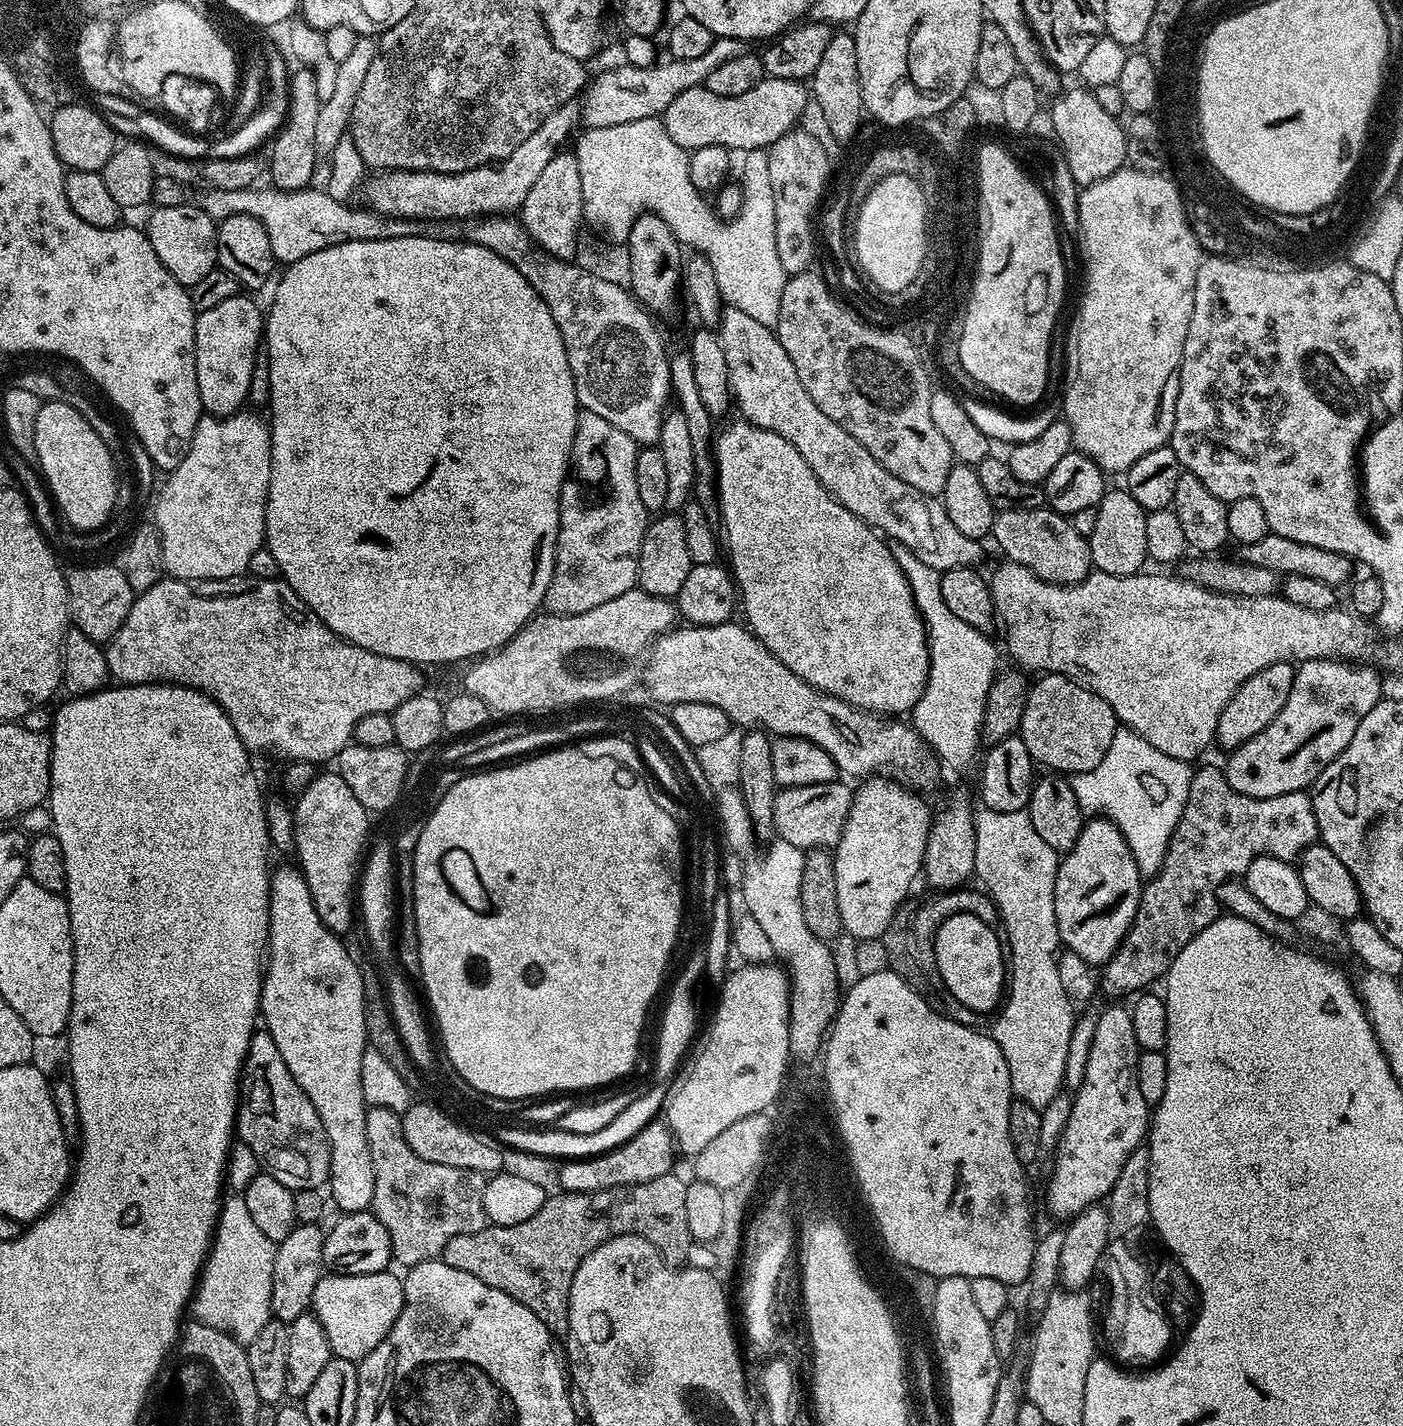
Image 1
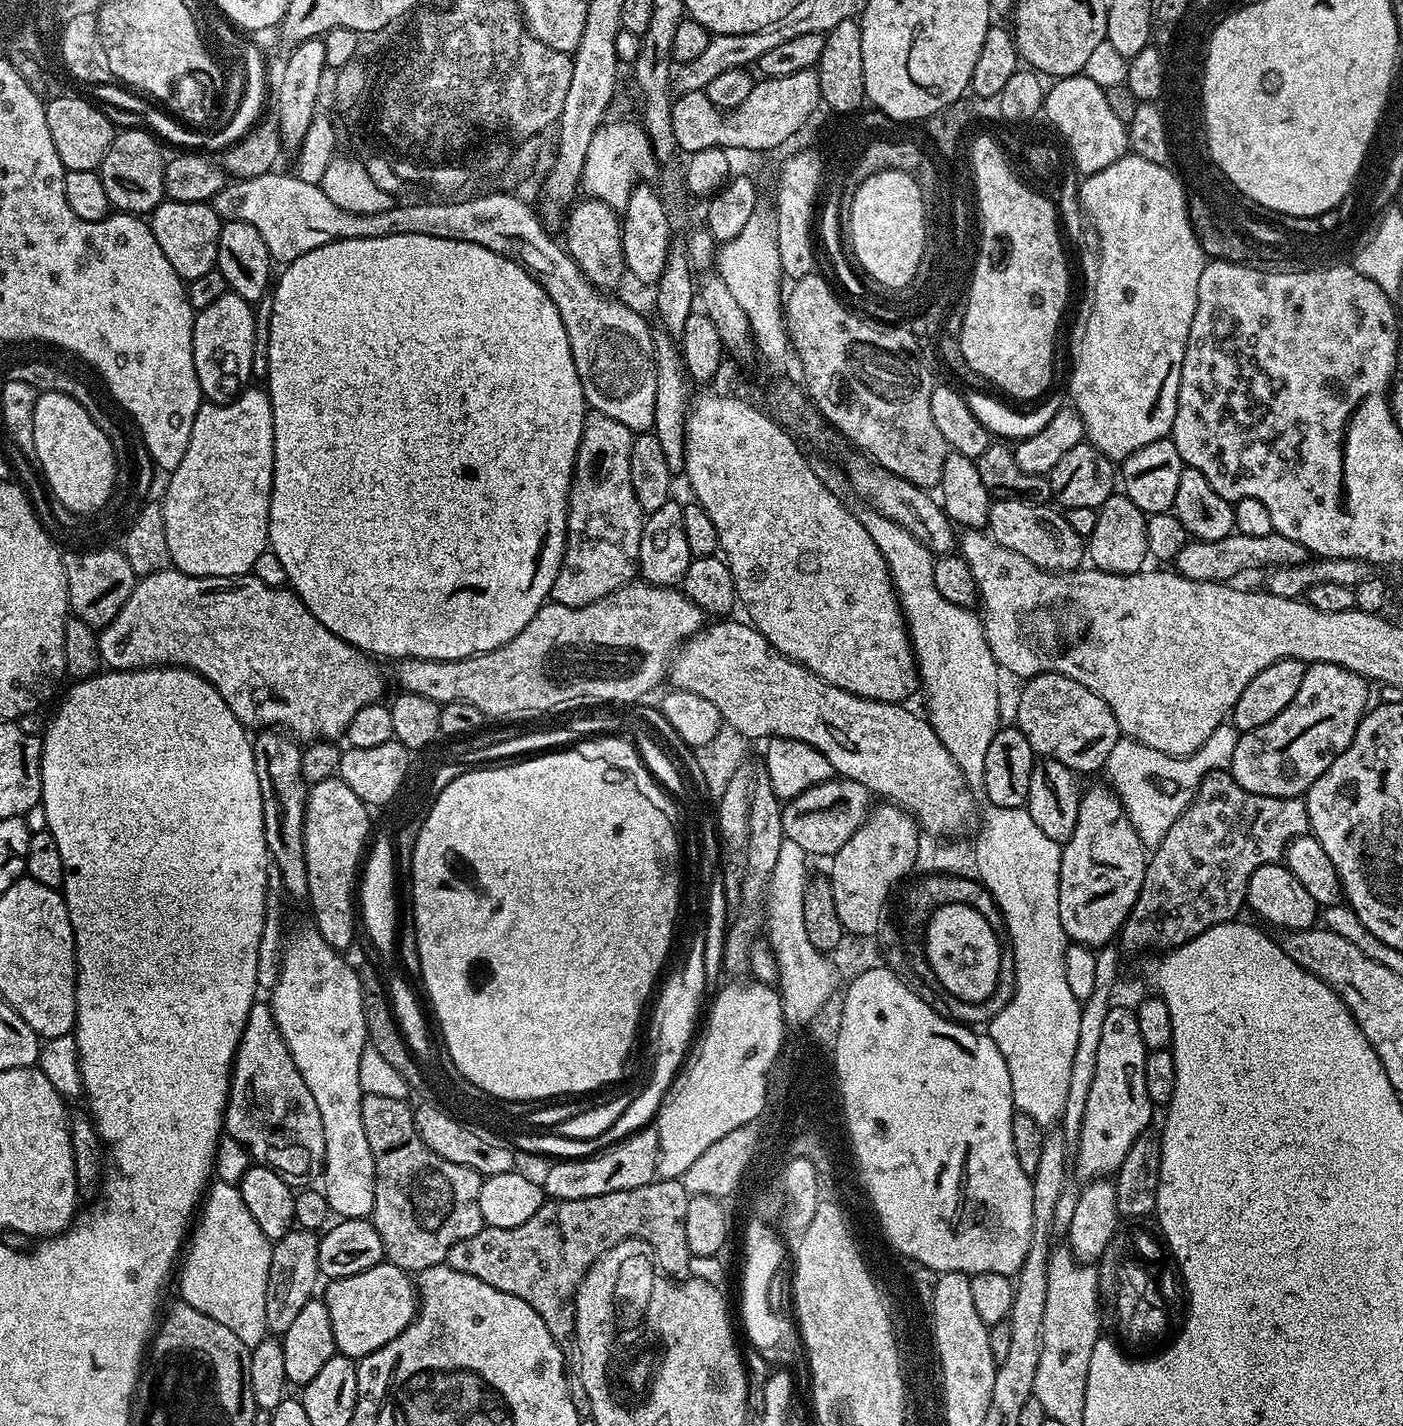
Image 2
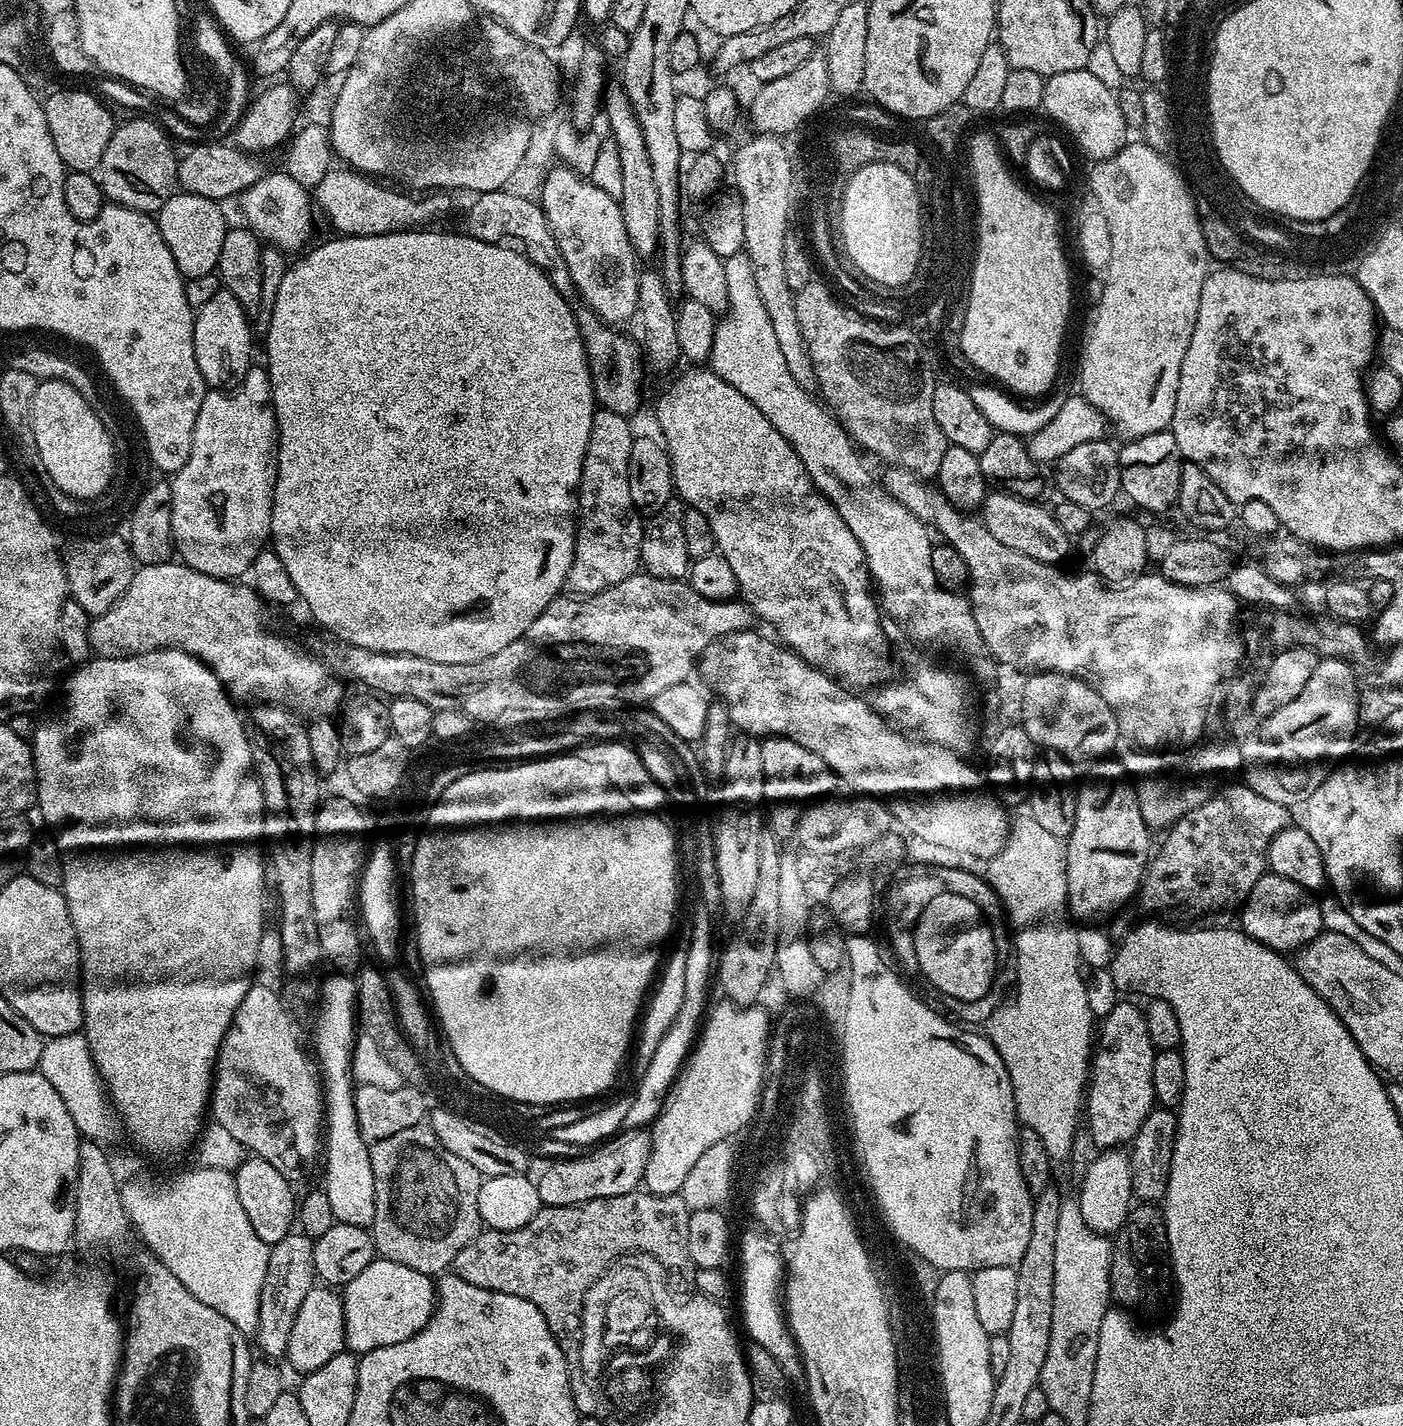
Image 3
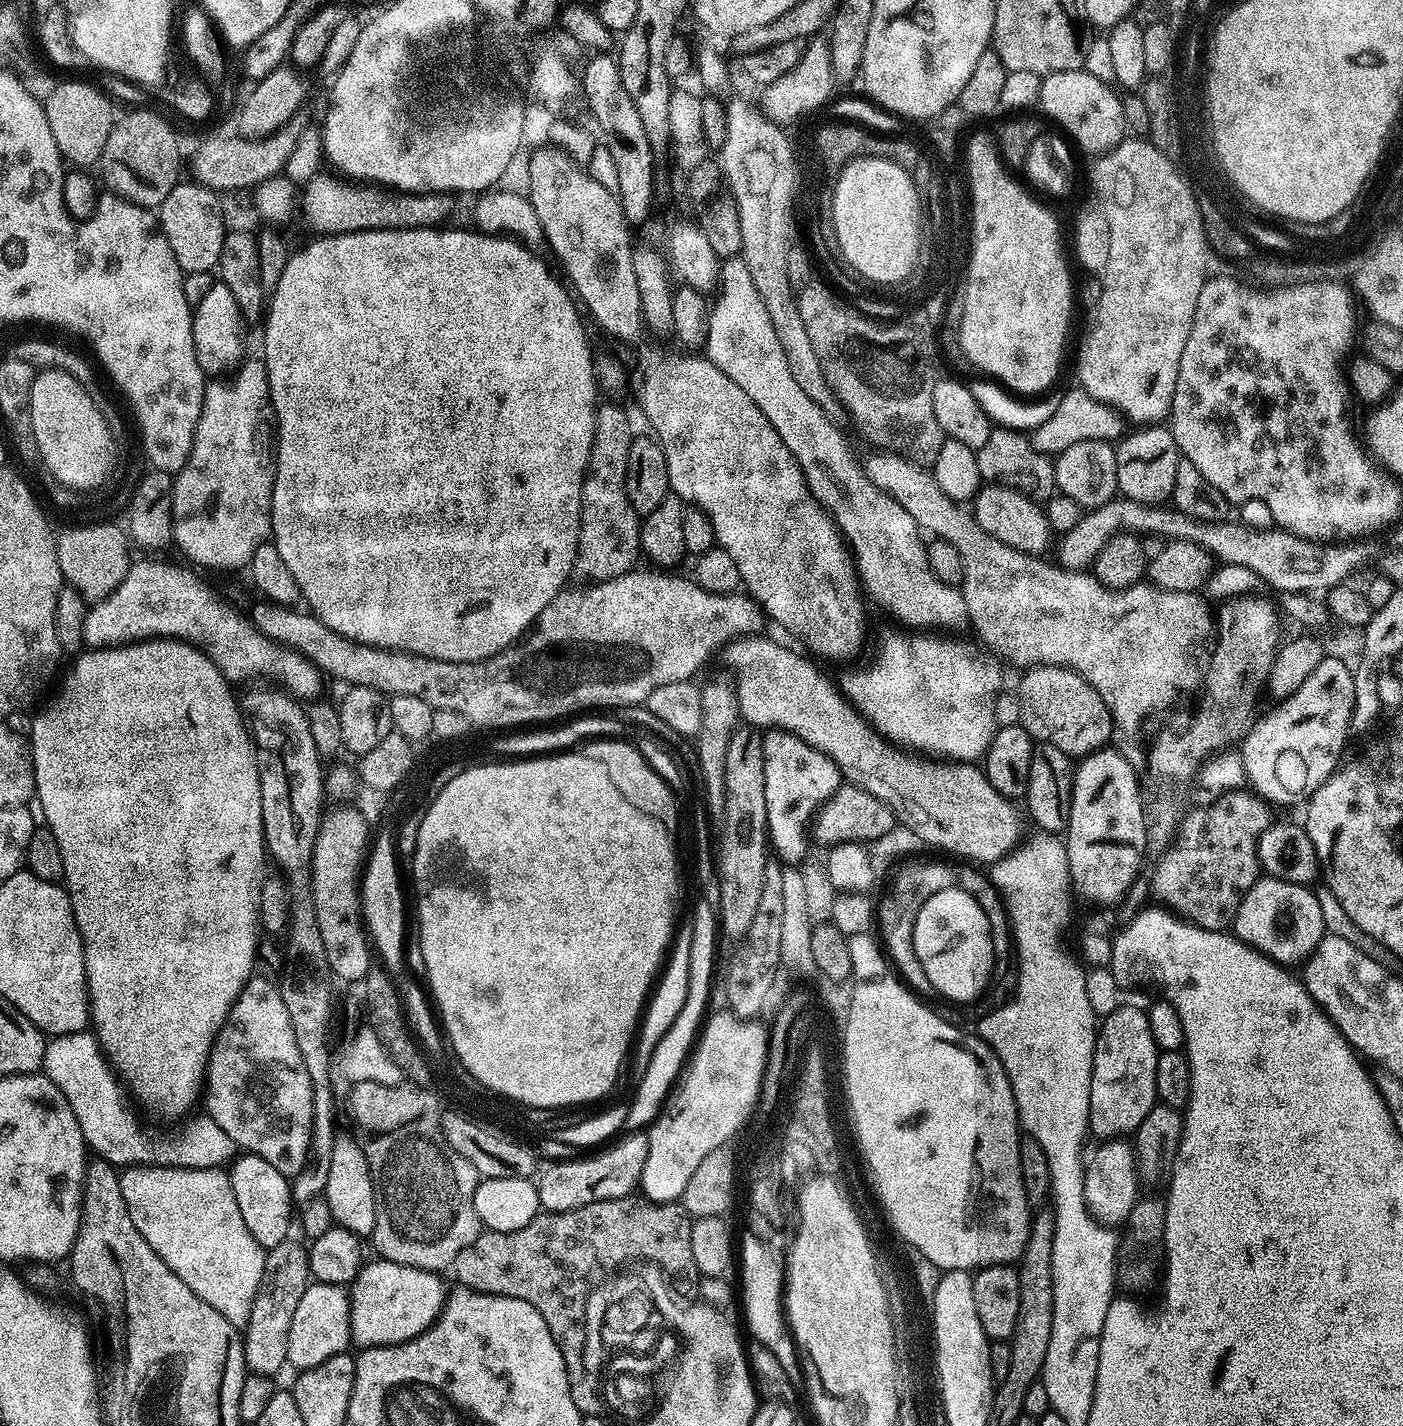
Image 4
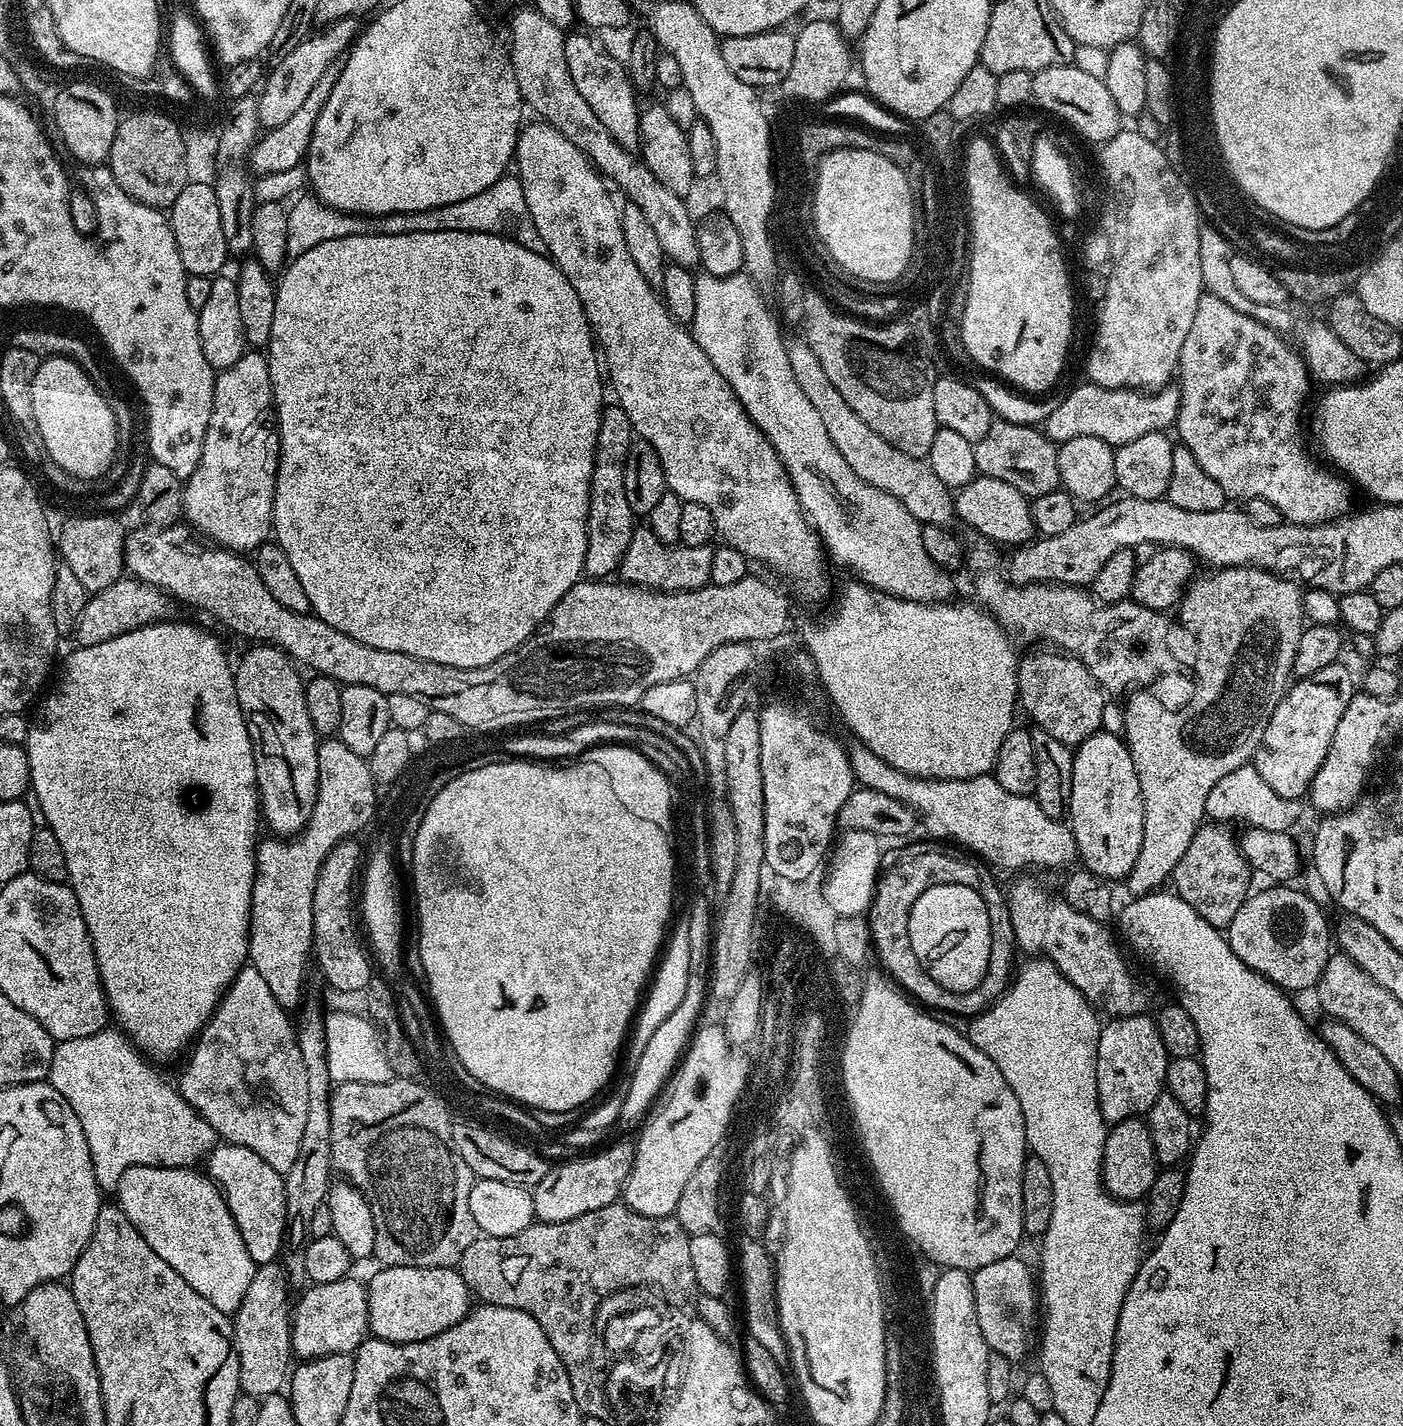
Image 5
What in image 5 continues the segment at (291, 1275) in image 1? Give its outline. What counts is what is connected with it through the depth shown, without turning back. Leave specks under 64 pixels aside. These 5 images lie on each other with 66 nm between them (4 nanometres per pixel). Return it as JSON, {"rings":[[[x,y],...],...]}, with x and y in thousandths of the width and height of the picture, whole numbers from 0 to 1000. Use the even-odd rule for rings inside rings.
{"rings":[[[200,885],[185,887],[175,905],[175,910],[167,921],[168,949],[171,959],[171,975],[175,979],[187,980],[200,976],[206,970],[208,947],[208,926],[207,925],[207,901]]]}

